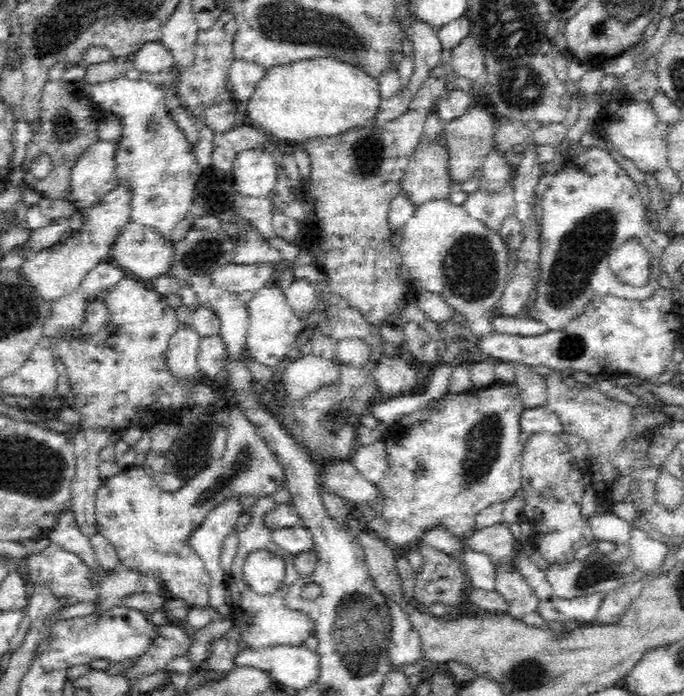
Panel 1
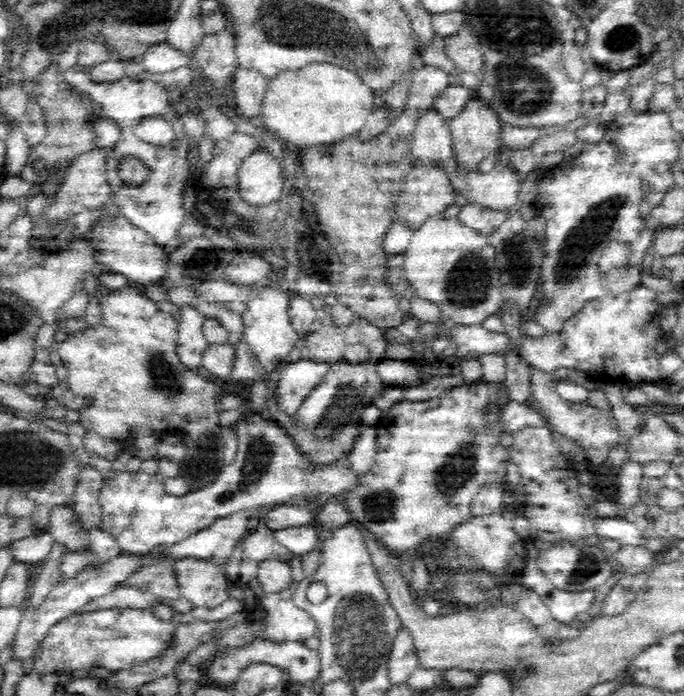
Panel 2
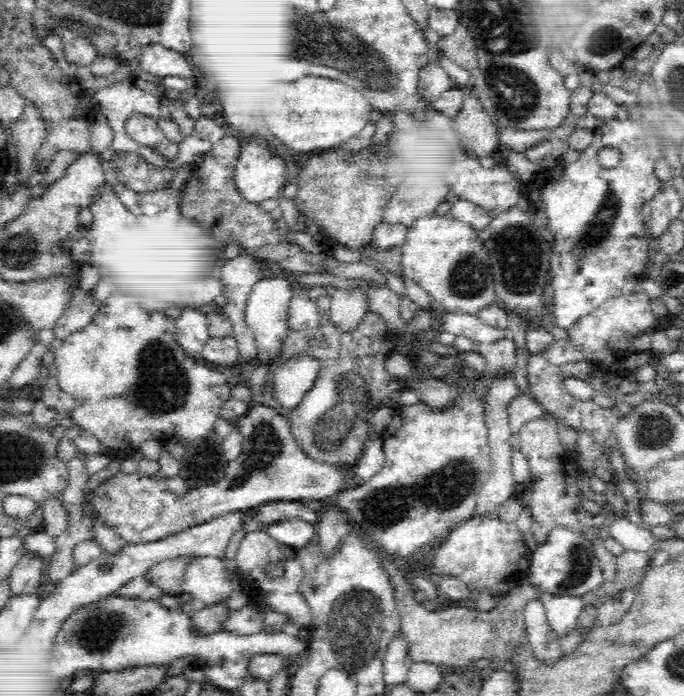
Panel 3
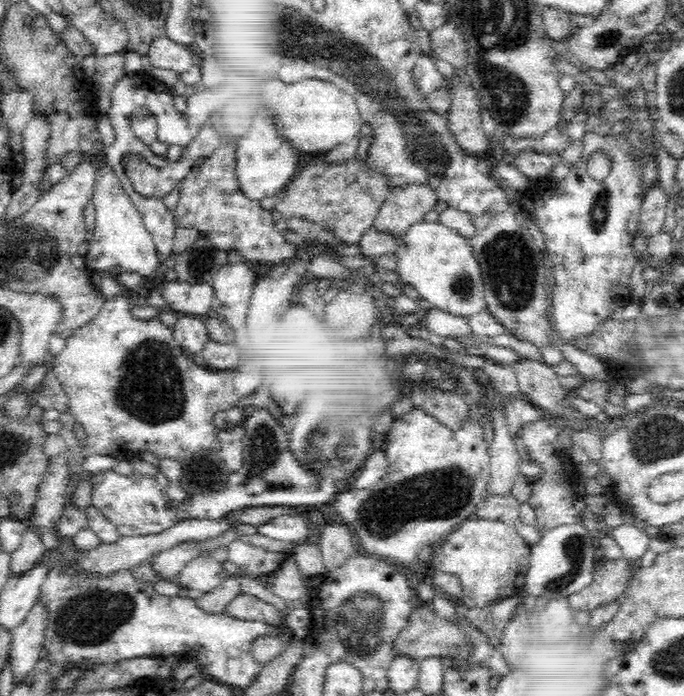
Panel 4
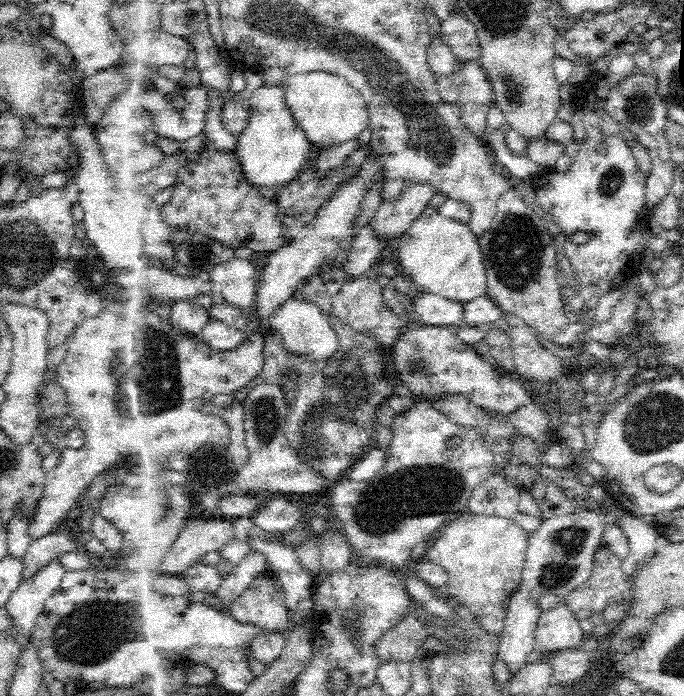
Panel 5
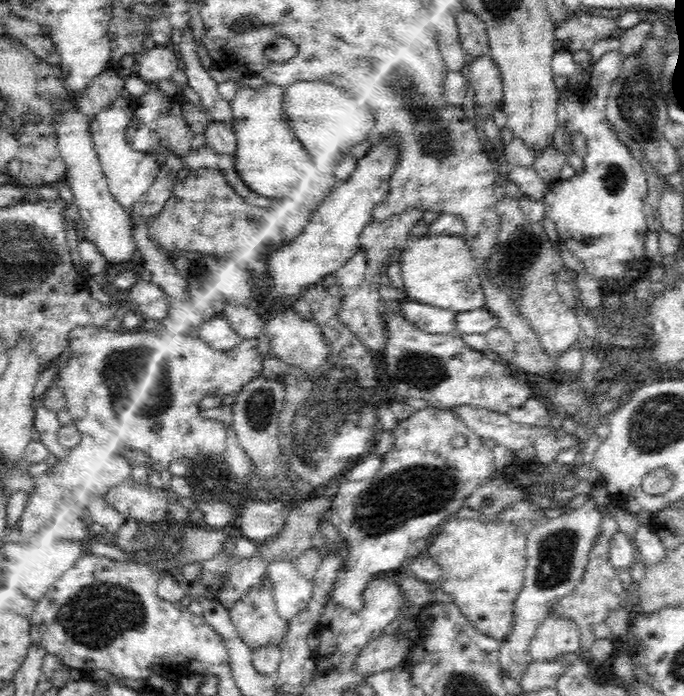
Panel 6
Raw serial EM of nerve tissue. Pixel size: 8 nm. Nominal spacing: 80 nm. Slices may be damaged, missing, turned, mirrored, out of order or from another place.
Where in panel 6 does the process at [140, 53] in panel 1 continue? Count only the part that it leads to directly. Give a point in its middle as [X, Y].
[158, 64]

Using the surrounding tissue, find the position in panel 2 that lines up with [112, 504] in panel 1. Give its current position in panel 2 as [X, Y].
[116, 505]

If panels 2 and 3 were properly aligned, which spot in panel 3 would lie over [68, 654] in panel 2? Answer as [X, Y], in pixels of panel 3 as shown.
[79, 650]

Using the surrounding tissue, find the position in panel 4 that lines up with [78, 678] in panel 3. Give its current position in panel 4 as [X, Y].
[74, 667]

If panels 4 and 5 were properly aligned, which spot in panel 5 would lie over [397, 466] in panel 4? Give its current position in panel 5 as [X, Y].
[396, 457]

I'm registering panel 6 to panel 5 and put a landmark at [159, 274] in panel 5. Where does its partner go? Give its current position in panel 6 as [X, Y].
[158, 290]

